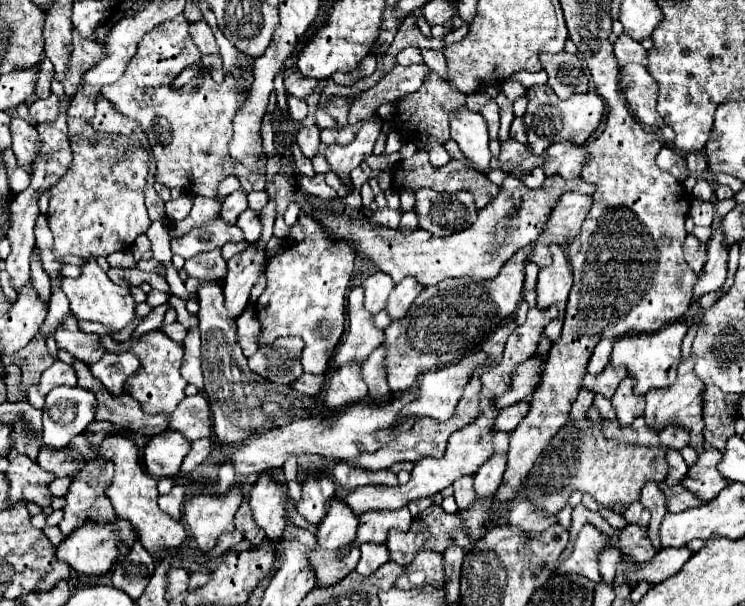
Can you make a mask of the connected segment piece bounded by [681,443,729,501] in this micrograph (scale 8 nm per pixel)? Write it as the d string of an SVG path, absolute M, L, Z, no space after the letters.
M705 443L701 457L689 469L681 485L691 493L695 493L701 501L713 501L719 495L719 491L723 491L729 485L729 481L717 471L719 459L721 459L721 451Z

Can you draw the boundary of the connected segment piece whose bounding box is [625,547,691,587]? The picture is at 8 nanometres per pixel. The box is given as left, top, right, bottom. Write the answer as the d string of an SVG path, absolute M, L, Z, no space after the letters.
M661 549L651 561L645 563L635 563L631 569L625 571L625 581L627 583L639 583L647 581L651 587L659 585L667 577L673 577L679 573L679 569L687 563L691 557L689 549Z

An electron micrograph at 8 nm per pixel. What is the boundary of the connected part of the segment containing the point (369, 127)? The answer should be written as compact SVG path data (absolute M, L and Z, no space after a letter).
M373 115L373 121L363 123L363 127L359 129L359 133L355 135L355 139L347 145L347 147L339 147L339 145L331 145L325 151L325 157L331 165L333 173L349 173L353 171L365 157L369 157L373 153L373 145L381 133L381 125L383 119L379 115Z

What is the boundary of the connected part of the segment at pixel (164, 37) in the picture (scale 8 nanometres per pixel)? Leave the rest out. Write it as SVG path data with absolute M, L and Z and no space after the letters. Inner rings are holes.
M177 15L149 31L137 47L135 57L127 65L117 83L101 87L101 95L125 117L137 121L147 133L153 157L157 161L155 179L167 187L177 187L193 195L215 197L217 185L229 175L247 177L255 191L265 189L267 157L259 155L259 171L245 169L229 157L229 141L233 137L233 117L243 105L245 95L237 89L231 75L223 83L215 83L201 63L201 53L189 35L189 21ZM143 87L155 87L153 95L145 95Z

